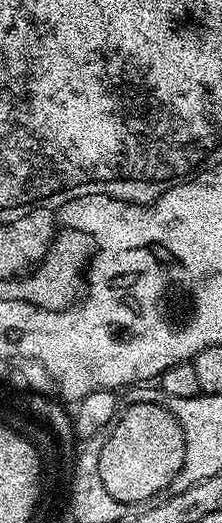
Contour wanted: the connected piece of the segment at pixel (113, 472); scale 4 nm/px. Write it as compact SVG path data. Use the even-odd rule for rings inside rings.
M158 402L124 406L104 440L98 446L98 476L102 476L106 492L119 502L144 504L163 495L186 460L186 436L182 424L178 424L167 405Z

